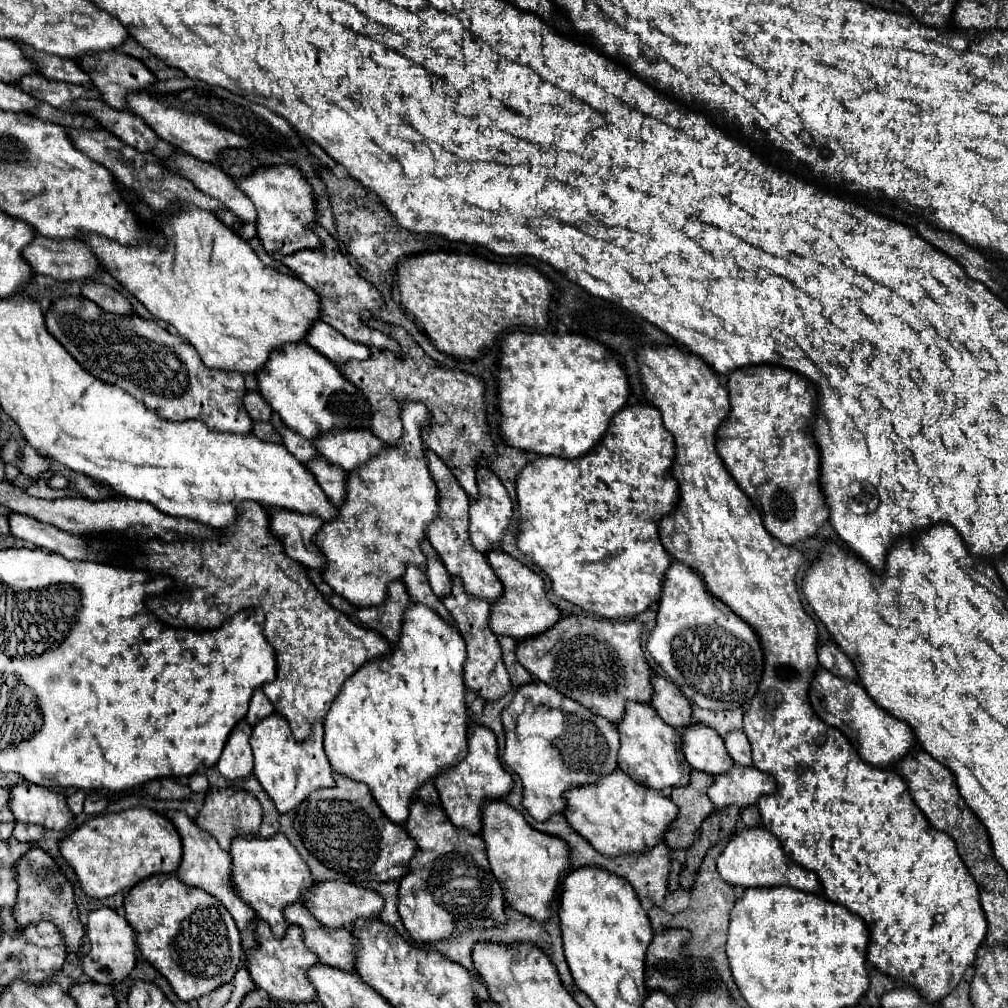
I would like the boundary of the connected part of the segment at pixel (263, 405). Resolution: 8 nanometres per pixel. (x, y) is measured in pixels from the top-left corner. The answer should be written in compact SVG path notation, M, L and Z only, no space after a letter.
M247 392L247 402L245 402L245 406L247 406L247 412L251 414L251 418L253 418L255 422L269 422L269 420L271 420L273 410L271 410L271 406L261 398L259 392Z

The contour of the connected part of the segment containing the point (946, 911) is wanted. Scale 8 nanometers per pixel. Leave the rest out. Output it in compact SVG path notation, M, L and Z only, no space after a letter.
M643 346L643 348L637 350L637 362L639 362L639 368L641 368L641 376L643 376L645 396L647 396L647 400L655 408L661 410L663 424L675 436L675 444L677 444L677 456L675 456L675 464L673 464L673 474L675 474L675 478L679 480L679 486L681 486L681 504L677 506L677 510L673 514L669 514L667 518L661 520L661 530L659 530L661 542L663 542L663 546L669 552L671 558L675 558L677 562L683 562L689 568L693 568L705 580L709 592L715 598L723 600L731 608L731 612L735 612L743 622L747 622L755 630L755 634L759 636L761 648L763 648L763 656L765 656L763 678L761 678L759 688L757 688L757 692L755 692L755 696L751 700L751 706L749 706L749 710L745 712L745 718L743 718L743 732L749 738L749 744L751 744L751 750L753 750L753 766L757 770L761 770L761 772L771 774L777 780L777 792L771 794L771 796L759 798L759 802L757 802L759 812L761 812L761 822L763 822L763 826L769 832L773 832L779 838L779 842L783 844L783 850L787 852L787 856L793 862L797 862L799 866L803 866L807 870L813 870L819 876L821 886L823 886L823 894L831 902L845 906L847 910L851 910L853 914L861 916L867 922L867 928L871 932L871 942L869 942L869 948L867 948L869 962L873 962L881 972L885 972L889 976L899 978L899 980L903 980L907 984L913 984L919 990L919 994L923 994L923 998L927 998L927 1002L939 1002L939 1000L943 1000L961 982L967 966L971 966L975 962L977 950L979 950L979 946L983 944L983 940L987 936L987 918L985 918L985 912L983 912L981 902L979 902L979 886L973 880L973 876L969 874L969 870L963 864L963 860L959 858L953 838L947 836L945 832L935 830L927 822L927 818L923 816L923 812L917 808L917 804L911 800L907 782L901 778L901 774L897 770L893 770L893 768L883 770L883 768L867 766L857 756L857 752L851 746L849 738L843 736L843 732L839 728L833 728L833 726L825 724L823 720L819 720L819 716L813 712L813 708L809 704L809 688L811 688L811 682L813 682L813 678L817 674L817 668L819 668L819 662L817 662L817 650L819 650L817 626L815 626L815 620L805 612L805 608L803 608L803 604L799 600L797 584L795 584L795 574L797 574L799 566L805 562L805 556L803 556L801 550L797 550L793 546L781 544L777 538L773 538L767 532L767 528L763 526L761 512L753 506L753 502L747 498L747 494L743 494L743 490L731 478L731 474L727 472L723 460L717 454L717 448L715 448L717 432L725 424L725 420L729 416L729 410L731 410L727 390L717 382L717 378L711 372L711 368L703 360L699 360L699 356L695 356L691 352L681 352L679 348L673 348L673 346Z

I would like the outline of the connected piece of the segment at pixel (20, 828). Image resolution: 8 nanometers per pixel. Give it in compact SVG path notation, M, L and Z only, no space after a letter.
M17 822L15 824L15 830L13 830L13 836L19 840L19 842L27 842L27 844L37 844L41 838L43 838L43 828L41 826L29 826L29 824L23 824L23 822Z

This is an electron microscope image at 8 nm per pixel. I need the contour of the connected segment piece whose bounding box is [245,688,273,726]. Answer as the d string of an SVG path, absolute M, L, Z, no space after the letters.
M255 690L253 698L251 698L251 704L249 704L249 712L247 712L247 722L251 726L255 726L259 720L263 720L265 716L269 716L269 712L273 710L273 704L269 702L269 698L263 694L263 690Z

